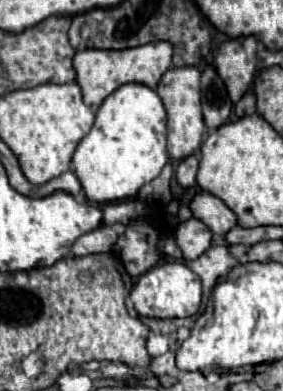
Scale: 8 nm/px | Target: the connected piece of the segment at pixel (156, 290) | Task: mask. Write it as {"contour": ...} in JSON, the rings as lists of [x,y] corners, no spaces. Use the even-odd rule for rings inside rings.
{"contour":[[[171,260],[157,264],[146,271],[134,285],[130,293],[130,301],[134,311],[140,317],[156,317],[156,319],[174,319],[174,317],[192,317],[200,309],[202,301],[202,281],[200,277],[182,261]]]}

